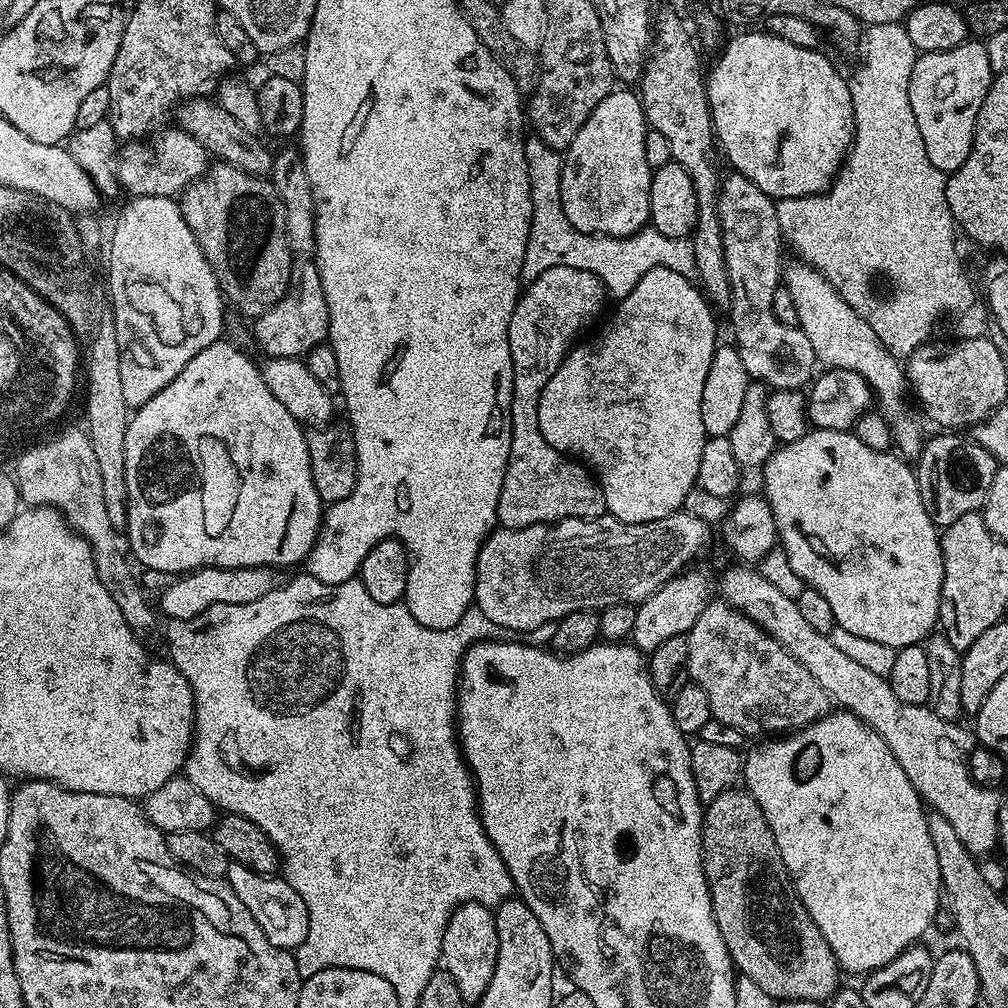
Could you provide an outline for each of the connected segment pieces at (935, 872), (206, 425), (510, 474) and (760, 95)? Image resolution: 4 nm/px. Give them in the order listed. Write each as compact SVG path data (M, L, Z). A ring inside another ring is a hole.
M832 710L828 715L821 716L812 724L793 731L791 734L781 735L779 738L768 738L742 760L742 784L748 793L762 806L762 814L774 834L774 842L778 842L778 854L782 854L782 862L786 866L788 875L792 877L792 887L796 890L796 897L806 906L810 918L814 918L814 926L822 930L822 938L830 946L837 964L845 973L860 972L867 974L876 968L885 968L902 950L913 947L916 940L924 931L933 927L932 919L936 907L942 897L940 871L938 870L938 854L934 854L934 842L930 842L928 829L928 812L920 795L914 790L910 778L906 778L906 770L898 766L898 758L886 746L886 742L878 733L865 724L864 721L847 710Z
M228 338L215 340L210 346L206 346L206 350L196 352L194 358L190 358L190 362L186 362L186 366L178 374L178 378L174 378L174 382L170 382L158 392L154 394L154 398L150 398L150 402L146 402L141 408L135 409L131 413L128 421L128 429L126 430L126 494L128 495L128 527L126 529L126 548L130 553L131 559L137 565L141 564L144 568L149 568L152 572L174 572L173 574L185 574L195 571L202 567L222 567L222 568L240 568L240 567L269 567L277 570L285 570L291 564L307 561L308 551L314 546L316 536L320 532L320 521L322 519L322 501L318 498L318 490L314 490L314 478L312 477L312 467L310 466L310 454L308 453L308 437L305 429L299 420L295 420L290 414L290 410L286 410L286 406L282 406L282 402L278 402L278 398L274 398L274 394L270 394L270 386L266 386L264 381L264 373L259 363L255 364L242 349L236 344L231 344Z
M554 266L531 280L516 301L508 327L512 359L512 441L502 494L498 498L499 527L525 528L570 518L595 520L605 515L604 495L597 477L583 463L554 450L542 438L538 426L538 402L546 382L554 378L558 366L572 351L575 336L595 322L596 315L604 308L604 300L604 284L590 270Z
M752 30L741 31L744 32L741 36L734 37L728 45L725 43L719 49L716 65L706 72L708 109L712 115L715 143L723 159L725 156L735 171L750 178L758 190L775 201L827 192L856 133L854 106L850 102L845 73L843 76L836 71L826 57L819 56L821 53L817 49L794 46L767 30L748 31Z

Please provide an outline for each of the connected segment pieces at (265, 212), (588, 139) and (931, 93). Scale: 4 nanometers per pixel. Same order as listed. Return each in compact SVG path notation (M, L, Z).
M223 162L209 167L202 177L203 184L201 192L192 190L187 193L188 201L183 201L182 207L190 230L194 230L202 254L210 262L216 281L220 283L225 301L249 318L269 312L286 294L294 267L290 242L286 242L286 210L278 194L265 177L251 176Z
M617 87L586 118L586 122L574 134L574 142L563 149L560 166L560 197L562 210L574 226L574 230L582 230L591 236L633 236L649 223L650 214L650 182L653 168L646 162L646 134L648 121L644 119L644 108L635 91Z
M969 38L963 44L954 46L954 50L941 52L925 52L917 55L914 70L910 74L910 110L914 110L914 122L918 122L918 131L922 134L922 142L926 142L926 155L938 170L945 174L957 172L966 162L974 142L974 130L978 110L982 110L982 102L990 90L994 73L988 57L988 45L976 38Z

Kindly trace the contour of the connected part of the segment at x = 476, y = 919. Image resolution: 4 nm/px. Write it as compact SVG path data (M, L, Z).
M478 902L459 904L442 934L442 946L438 951L443 971L454 978L465 1005L475 1006L482 994L486 994L486 986L490 986L498 962L498 930L493 909Z

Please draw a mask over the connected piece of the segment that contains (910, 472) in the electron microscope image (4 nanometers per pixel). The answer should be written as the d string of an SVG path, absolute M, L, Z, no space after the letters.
M812 428L805 431L802 438L777 447L773 451L762 469L762 475L764 475L762 495L768 501L770 510L774 514L778 544L789 559L790 570L798 574L798 578L805 586L818 590L818 594L826 598L830 610L834 610L836 627L850 630L850 634L859 634L861 638L870 638L873 642L882 642L882 646L899 650L911 644L927 641L930 633L937 627L940 618L940 591L944 577L944 555L940 549L940 532L930 518L930 514L926 514L926 506L920 497L913 465L892 455L891 451L870 450L870 446L864 445L856 437L855 431L839 432L825 428Z

